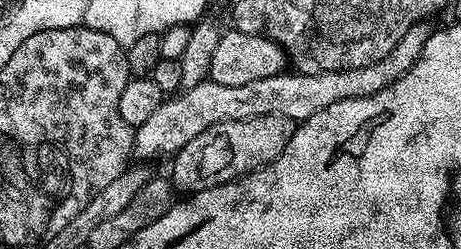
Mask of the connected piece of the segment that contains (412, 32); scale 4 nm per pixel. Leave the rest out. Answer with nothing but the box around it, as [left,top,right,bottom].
[135,21,430,161]

